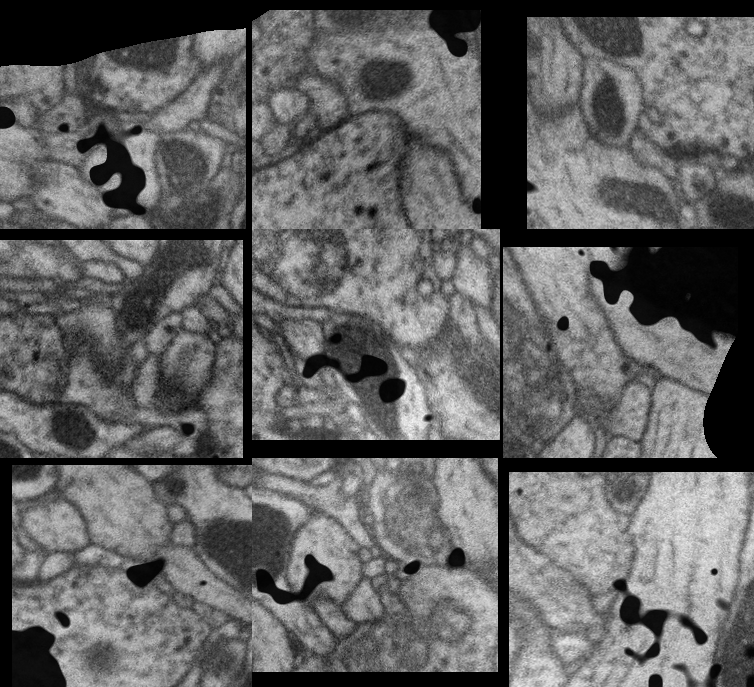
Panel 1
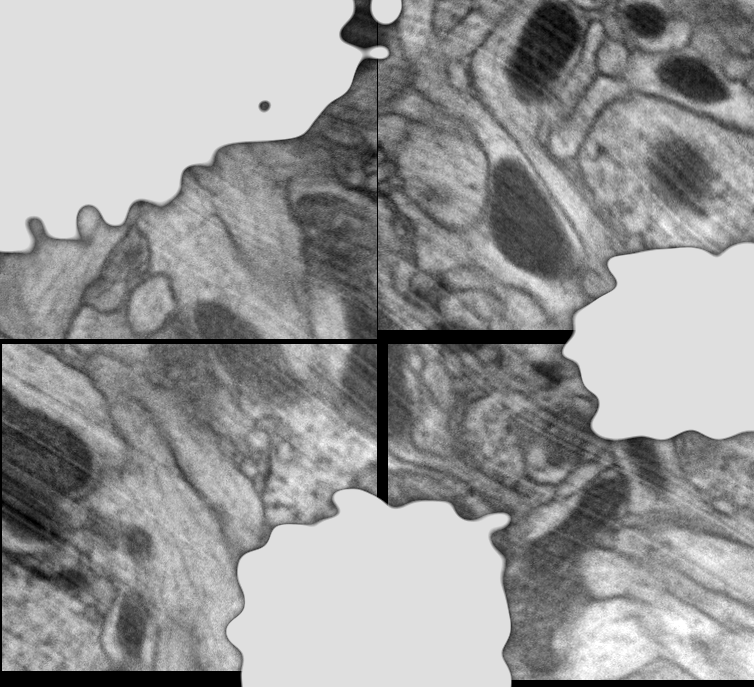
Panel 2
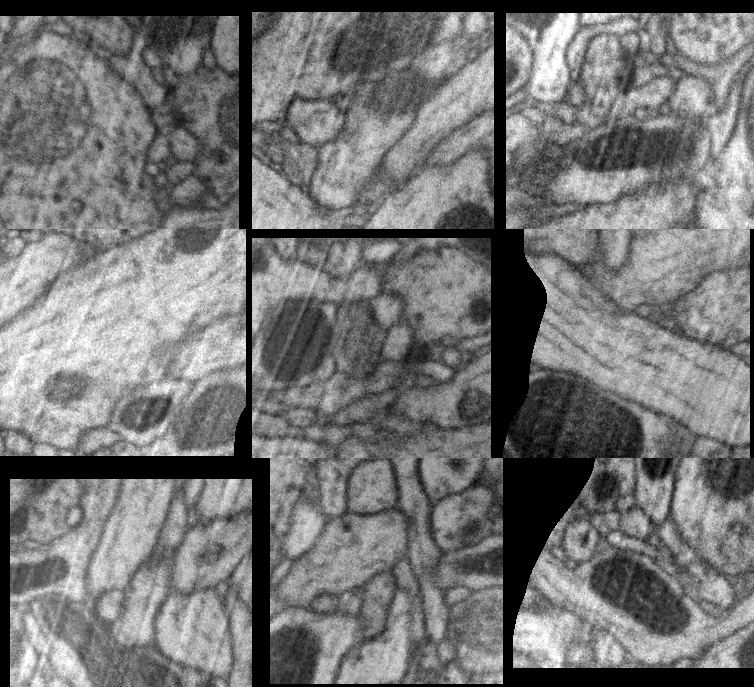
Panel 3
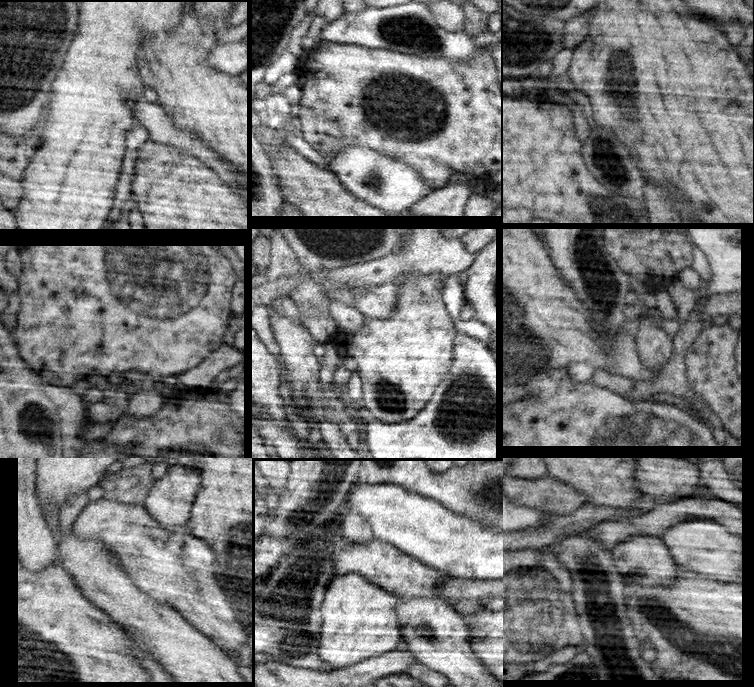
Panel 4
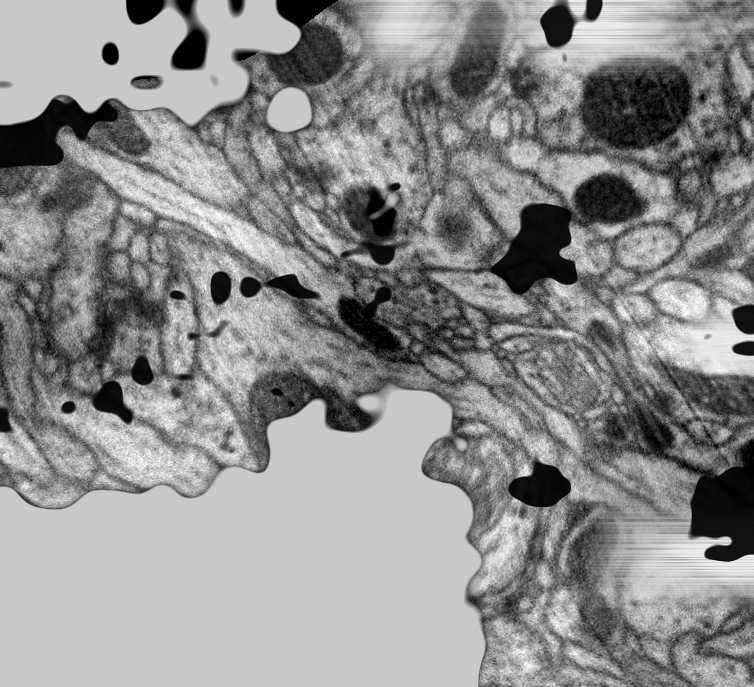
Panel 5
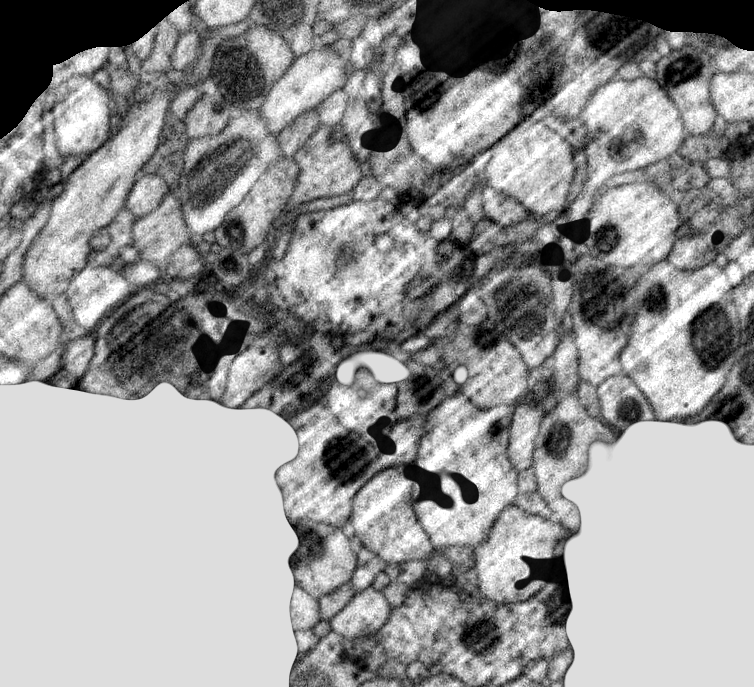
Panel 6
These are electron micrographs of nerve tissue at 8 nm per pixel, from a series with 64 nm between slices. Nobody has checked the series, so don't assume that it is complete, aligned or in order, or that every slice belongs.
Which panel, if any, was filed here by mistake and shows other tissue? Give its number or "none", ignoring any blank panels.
6

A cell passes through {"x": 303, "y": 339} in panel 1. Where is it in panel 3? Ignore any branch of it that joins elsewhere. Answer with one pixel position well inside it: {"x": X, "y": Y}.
{"x": 692, "y": 95}

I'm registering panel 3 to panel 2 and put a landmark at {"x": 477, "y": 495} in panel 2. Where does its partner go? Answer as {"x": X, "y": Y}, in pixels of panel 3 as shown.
{"x": 16, "y": 55}

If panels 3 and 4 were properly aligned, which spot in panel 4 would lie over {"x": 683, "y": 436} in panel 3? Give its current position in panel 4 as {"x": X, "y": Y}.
{"x": 16, "y": 159}

